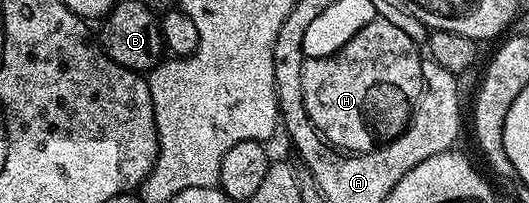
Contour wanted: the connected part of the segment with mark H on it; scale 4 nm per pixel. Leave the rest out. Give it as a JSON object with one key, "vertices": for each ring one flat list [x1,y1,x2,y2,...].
{"vertices":[[377,16,335,54,302,61,304,109,327,144,347,154,360,154,372,151,378,144,388,143,405,130,424,91,424,61,416,44,414,37,395,26,390,17]]}

